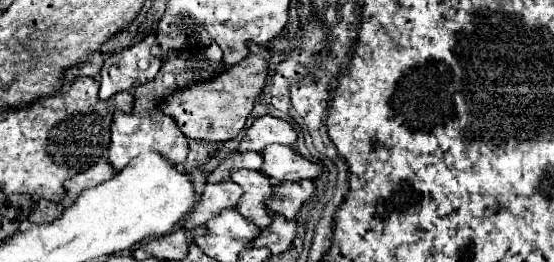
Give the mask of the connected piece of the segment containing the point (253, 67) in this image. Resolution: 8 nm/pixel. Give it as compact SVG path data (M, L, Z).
M251 43L249 49L251 55L247 59L229 67L219 77L203 83L193 83L191 87L185 87L185 91L177 91L169 95L165 103L161 103L161 111L171 115L179 123L179 129L185 137L221 143L235 139L241 133L255 105L255 99L261 95L265 87L265 79L269 75L269 59L273 55L267 47L259 47L255 43Z

